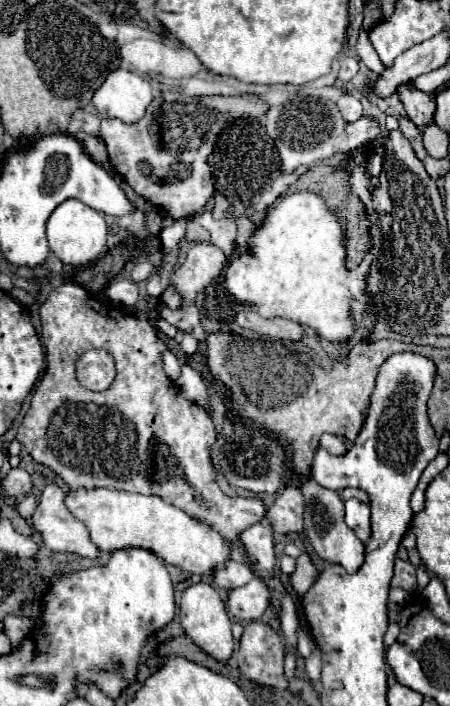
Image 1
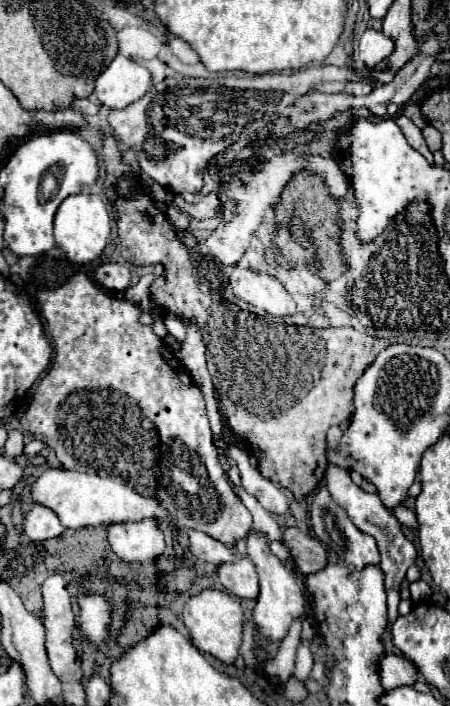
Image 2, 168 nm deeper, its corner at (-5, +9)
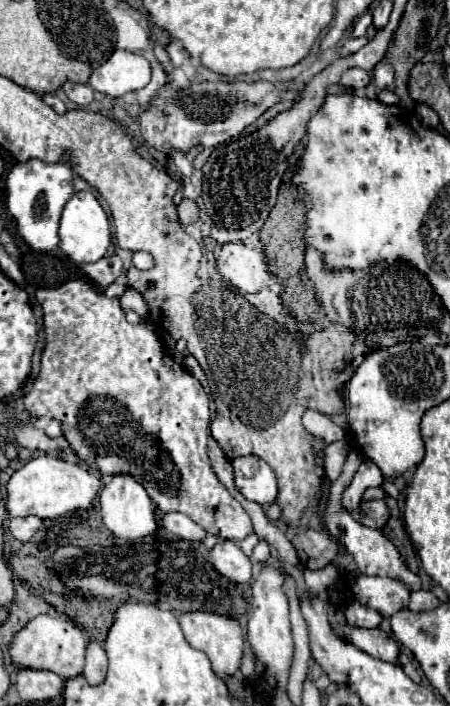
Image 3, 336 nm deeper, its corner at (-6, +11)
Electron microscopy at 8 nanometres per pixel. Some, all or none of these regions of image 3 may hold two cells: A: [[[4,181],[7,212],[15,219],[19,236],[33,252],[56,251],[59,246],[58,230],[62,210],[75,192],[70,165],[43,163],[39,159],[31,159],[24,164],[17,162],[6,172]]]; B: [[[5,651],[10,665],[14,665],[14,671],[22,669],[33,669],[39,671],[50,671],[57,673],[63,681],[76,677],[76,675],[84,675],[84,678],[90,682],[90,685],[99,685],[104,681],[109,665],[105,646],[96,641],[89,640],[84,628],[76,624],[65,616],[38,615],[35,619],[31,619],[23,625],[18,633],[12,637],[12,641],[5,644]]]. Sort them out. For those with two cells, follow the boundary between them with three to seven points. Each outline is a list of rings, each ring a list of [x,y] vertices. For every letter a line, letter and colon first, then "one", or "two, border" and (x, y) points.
A: one
B: two, border (88, 639), (85, 645), (83, 673)

